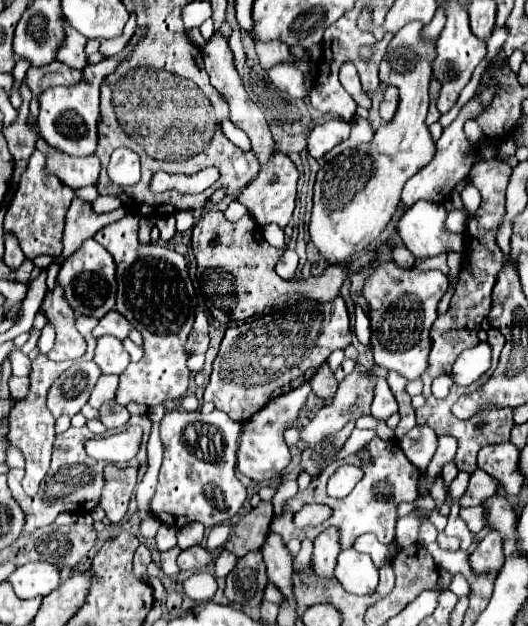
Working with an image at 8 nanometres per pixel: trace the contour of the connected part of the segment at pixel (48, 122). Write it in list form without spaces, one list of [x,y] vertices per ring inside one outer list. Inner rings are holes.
[[[138,27],[130,43],[120,53],[98,64],[88,66],[83,72],[82,81],[74,87],[56,86],[52,89],[46,89],[44,93],[38,95],[38,105],[40,105],[38,131],[48,145],[58,147],[64,153],[72,153],[72,157],[88,157],[88,153],[96,151],[96,145],[98,145],[96,123],[98,123],[100,114],[101,83],[107,75],[116,69],[121,61],[131,54],[146,33],[147,29]]]

